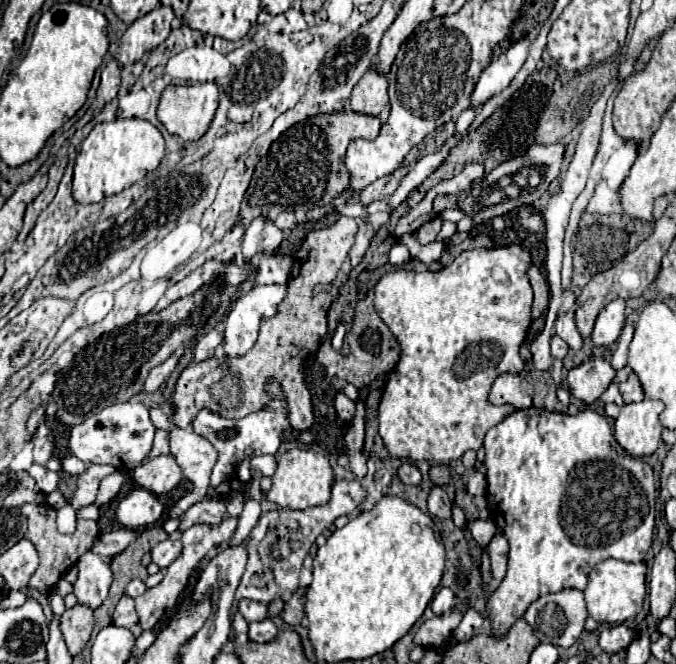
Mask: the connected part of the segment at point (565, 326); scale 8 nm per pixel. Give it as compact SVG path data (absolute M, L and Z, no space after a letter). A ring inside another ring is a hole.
M569 310L569 312L565 312L563 316L557 318L555 334L561 336L569 344L569 348L581 348L583 338L581 338L577 326L575 326L575 312L573 310Z

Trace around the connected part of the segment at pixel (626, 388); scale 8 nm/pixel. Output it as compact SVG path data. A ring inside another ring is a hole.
M629 374L629 378L625 382L619 384L619 392L623 396L623 402L641 402L645 398L643 394L643 388L641 388L641 382L635 374Z

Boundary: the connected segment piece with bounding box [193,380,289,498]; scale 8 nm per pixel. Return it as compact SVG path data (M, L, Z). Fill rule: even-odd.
M275 380L267 382L267 392L273 398L267 410L253 412L251 416L245 416L245 418L239 418L239 420L227 420L227 418L221 418L221 416L217 416L217 414L213 414L209 410L201 410L197 414L197 418L193 420L193 432L207 438L219 452L219 460L213 466L211 486L209 486L207 496L227 498L227 494L231 490L243 490L245 484L251 480L249 460L253 456L275 454L279 450L281 432L289 426L287 414L285 414L285 398L283 398L283 392L281 392L281 388L279 388L279 384Z

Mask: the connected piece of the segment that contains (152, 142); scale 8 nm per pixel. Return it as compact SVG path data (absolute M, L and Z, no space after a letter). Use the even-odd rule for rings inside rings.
M127 118L95 124L89 136L81 142L75 174L73 174L73 200L79 204L95 204L105 196L119 194L131 184L139 182L147 172L153 172L165 156L165 142L161 132L147 120Z

